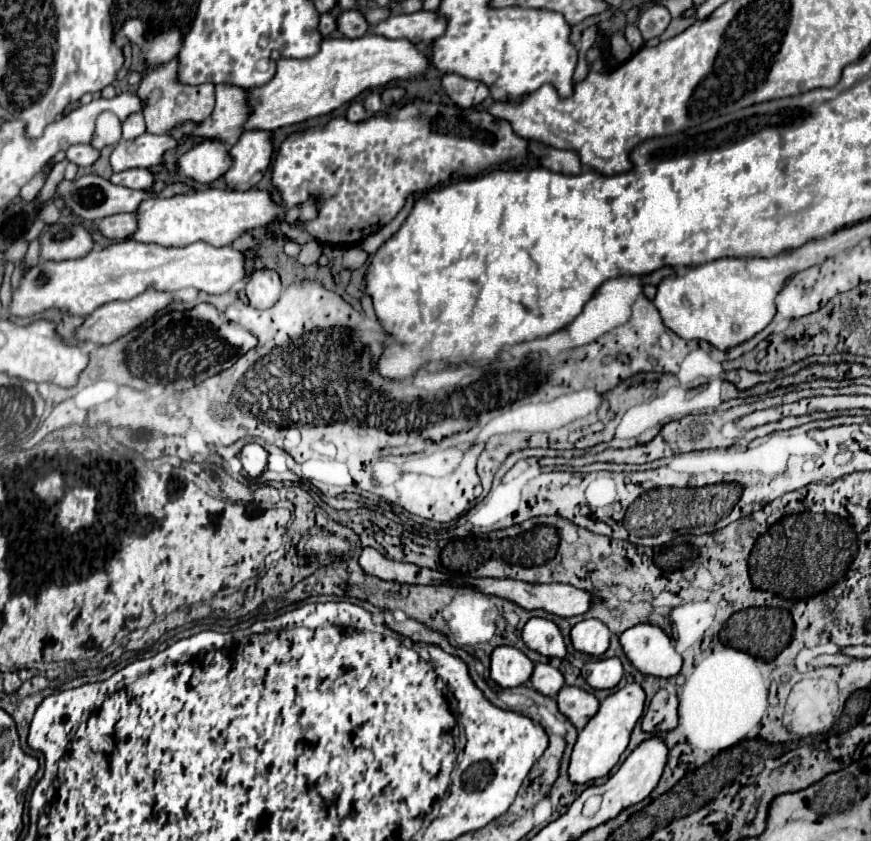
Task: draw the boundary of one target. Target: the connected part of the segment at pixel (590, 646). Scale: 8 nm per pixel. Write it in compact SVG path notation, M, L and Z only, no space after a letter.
M582 620L572 628L572 646L590 656L600 656L610 646L610 630L600 620Z

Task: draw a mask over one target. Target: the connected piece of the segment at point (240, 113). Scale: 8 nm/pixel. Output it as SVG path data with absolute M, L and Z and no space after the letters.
M218 84L216 86L216 108L210 118L198 124L194 136L198 138L222 138L228 146L232 146L240 134L242 124L248 118L246 94L238 86Z

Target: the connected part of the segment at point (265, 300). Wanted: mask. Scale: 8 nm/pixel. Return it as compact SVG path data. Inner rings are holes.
M260 268L254 270L246 284L246 296L254 308L268 308L272 306L282 292L280 278L276 270Z

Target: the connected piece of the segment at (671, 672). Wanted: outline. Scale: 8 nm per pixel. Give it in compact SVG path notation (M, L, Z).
M638 624L620 636L620 644L632 666L642 674L672 678L682 668L682 656L658 626Z

